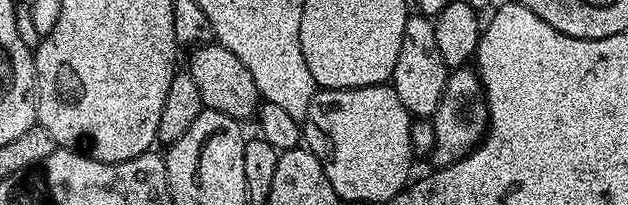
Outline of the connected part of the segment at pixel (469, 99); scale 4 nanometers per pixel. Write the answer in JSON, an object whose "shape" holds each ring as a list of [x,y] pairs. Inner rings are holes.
{"shape":[[[471,66],[457,67],[449,74],[446,89],[442,93],[438,109],[430,116],[430,122],[434,125],[434,149],[430,159],[436,167],[449,167],[451,163],[457,163],[462,157],[476,150],[476,146],[483,141],[488,134],[488,100],[484,97],[484,84]]]}

